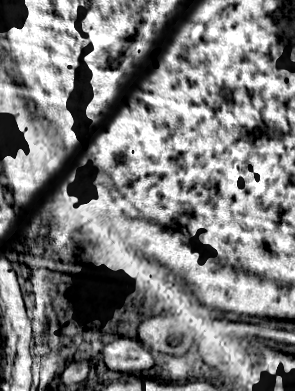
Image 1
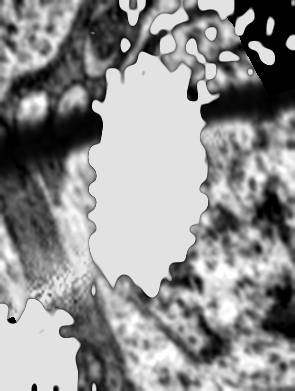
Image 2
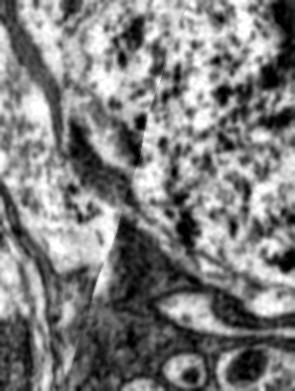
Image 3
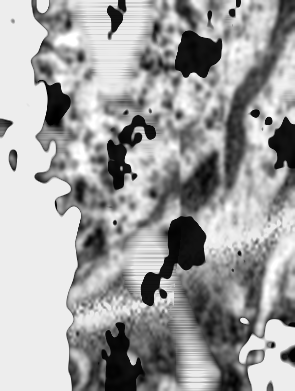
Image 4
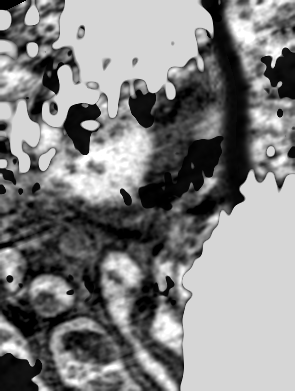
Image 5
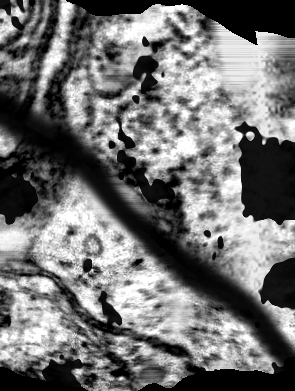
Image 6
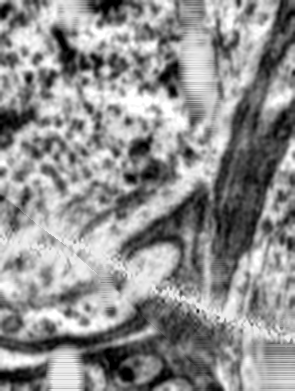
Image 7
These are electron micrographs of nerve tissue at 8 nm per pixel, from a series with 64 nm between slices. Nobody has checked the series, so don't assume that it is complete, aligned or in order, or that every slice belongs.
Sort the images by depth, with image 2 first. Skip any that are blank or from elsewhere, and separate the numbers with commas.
2, 7, 1, 4, 3, 5, 6

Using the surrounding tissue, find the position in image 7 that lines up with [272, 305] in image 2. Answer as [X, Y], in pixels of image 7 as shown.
[116, 5]

